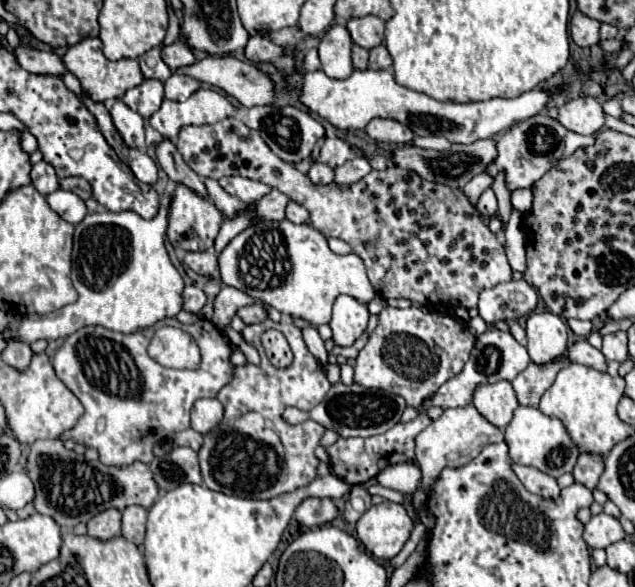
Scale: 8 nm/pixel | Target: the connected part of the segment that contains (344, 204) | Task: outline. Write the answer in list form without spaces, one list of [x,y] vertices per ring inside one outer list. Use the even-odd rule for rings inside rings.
[[[225,118],[213,126],[183,126],[179,130],[177,150],[189,164],[189,168],[201,178],[219,180],[223,176],[243,176],[259,180],[307,208],[313,228],[317,228],[325,238],[333,236],[345,240],[353,248],[353,252],[365,262],[369,282],[383,298],[409,298],[417,306],[443,304],[449,308],[475,308],[477,294],[483,288],[511,280],[511,266],[507,262],[503,244],[487,228],[487,224],[483,224],[481,216],[469,204],[461,190],[453,190],[435,182],[425,182],[417,174],[401,170],[397,166],[391,166],[383,172],[373,170],[351,186],[339,186],[335,182],[327,186],[317,186],[305,174],[295,170],[289,162],[277,158],[277,154],[271,152],[263,138],[255,130],[249,130],[237,118]]]

